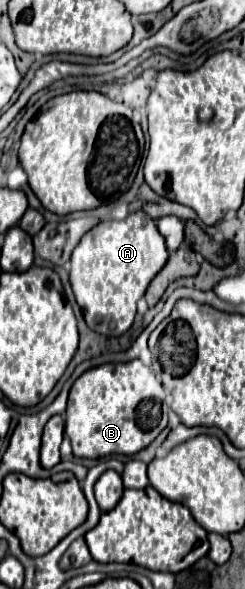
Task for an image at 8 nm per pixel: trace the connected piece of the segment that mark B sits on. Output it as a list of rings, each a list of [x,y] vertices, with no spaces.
[[[141,360],[119,362],[119,364],[101,364],[83,372],[69,392],[67,402],[67,418],[65,418],[65,434],[71,438],[73,454],[77,458],[103,458],[109,454],[135,454],[141,448],[149,446],[159,432],[167,426],[165,412],[165,390],[157,380],[155,372],[145,366]]]

